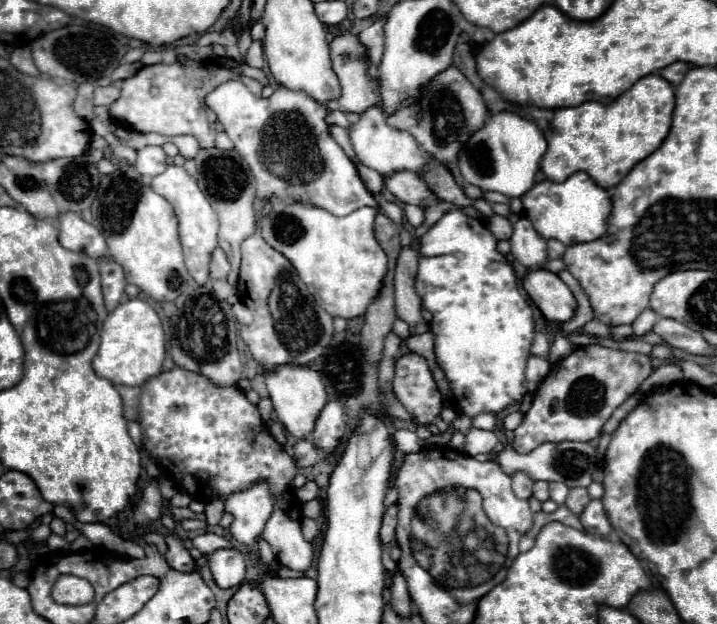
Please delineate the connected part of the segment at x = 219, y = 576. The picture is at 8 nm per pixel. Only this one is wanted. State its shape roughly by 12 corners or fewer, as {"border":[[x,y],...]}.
{"border":[[216,549],[208,559],[220,589],[246,577],[238,549]]}

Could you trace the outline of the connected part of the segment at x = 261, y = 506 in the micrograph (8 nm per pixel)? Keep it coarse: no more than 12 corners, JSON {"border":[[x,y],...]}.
{"border":[[266,483],[224,505],[238,543],[256,543],[272,513]]}

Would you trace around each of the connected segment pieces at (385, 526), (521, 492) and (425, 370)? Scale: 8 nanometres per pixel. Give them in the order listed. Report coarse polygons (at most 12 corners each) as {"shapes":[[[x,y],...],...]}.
{"shapes":[[[398,507],[386,509],[380,529],[382,543],[394,541]],[[512,475],[518,499],[532,497],[534,481],[526,475]],[[396,361],[394,393],[416,425],[432,425],[442,395],[428,361]]]}

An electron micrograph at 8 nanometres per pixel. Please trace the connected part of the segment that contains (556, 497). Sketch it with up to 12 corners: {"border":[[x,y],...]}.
{"border":[[550,483],[550,499],[562,505],[568,487],[564,483]]}

